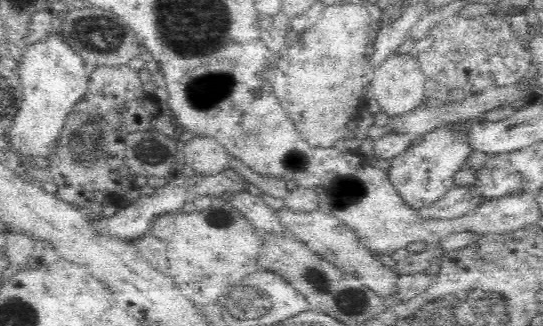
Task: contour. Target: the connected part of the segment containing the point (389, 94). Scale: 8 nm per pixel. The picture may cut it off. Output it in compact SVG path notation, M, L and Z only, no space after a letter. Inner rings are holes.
M397 51L389 56L379 69L373 72L372 82L368 86L375 108L383 110L387 115L399 117L429 104L426 98L425 77L419 65L409 56L409 51Z

